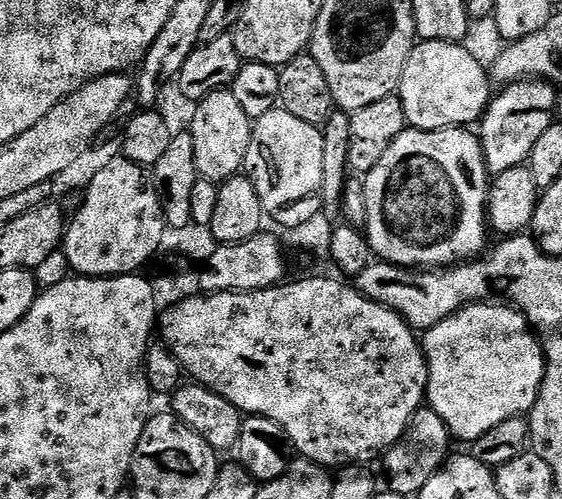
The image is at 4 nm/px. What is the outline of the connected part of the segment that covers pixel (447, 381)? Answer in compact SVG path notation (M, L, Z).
M466 303L461 308L455 310L454 313L437 321L430 329L425 330L424 336L421 338L420 344L426 361L426 383L424 386L424 397L428 402L428 408L436 411L440 422L443 426L450 428L450 433L454 437L459 437L463 443L475 441L484 431L490 431L492 427L496 427L501 421L507 421L509 417L516 417L525 414L530 406L534 404L535 396L538 392L538 386L542 384L542 371L544 362L542 360L542 348L538 344L535 334L532 332L530 324L526 318L518 312L517 309L509 304L490 305L494 303Z

